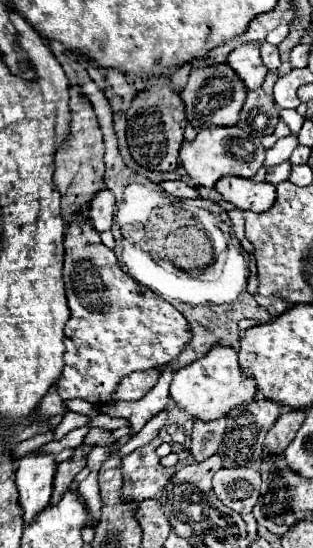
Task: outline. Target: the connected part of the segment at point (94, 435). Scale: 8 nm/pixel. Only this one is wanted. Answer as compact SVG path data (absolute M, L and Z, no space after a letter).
M92 427L92 429L88 431L88 435L84 437L84 443L86 443L86 445L102 445L102 447L106 447L106 445L112 445L114 441L112 441L112 437L110 437L110 429Z

